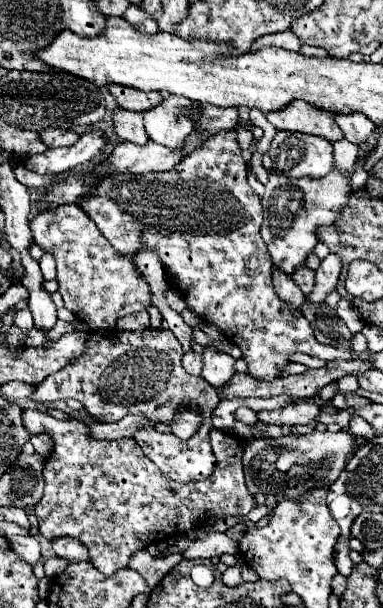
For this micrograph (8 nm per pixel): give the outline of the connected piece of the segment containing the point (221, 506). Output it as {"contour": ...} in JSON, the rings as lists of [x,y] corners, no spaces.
{"contour":[[[24,408],[22,422],[30,434],[50,434],[54,440],[52,454],[44,464],[44,496],[36,504],[36,518],[40,522],[40,534],[48,540],[60,536],[78,538],[90,552],[90,562],[106,576],[112,576],[116,570],[128,568],[128,560],[136,550],[146,548],[154,540],[168,536],[184,536],[188,530],[204,526],[216,518],[248,514],[254,508],[254,498],[250,496],[244,484],[242,452],[244,446],[238,438],[226,436],[220,430],[212,430],[212,452],[216,456],[216,468],[206,480],[187,484],[172,482],[170,478],[158,472],[156,464],[146,458],[142,448],[132,438],[120,440],[94,440],[88,436],[88,426],[80,420],[56,420],[48,412],[38,408]]]}

